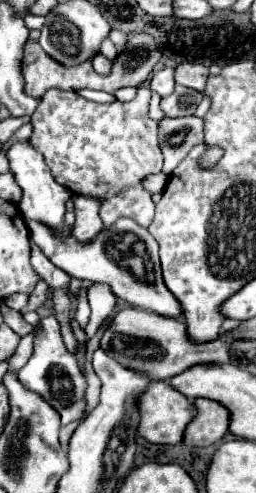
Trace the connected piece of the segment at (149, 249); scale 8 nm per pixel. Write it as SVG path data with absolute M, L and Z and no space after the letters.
M120 217L112 227L102 231L90 245L78 243L74 237L60 241L54 233L36 221L28 221L28 231L32 243L40 247L40 251L70 277L86 279L92 283L108 283L116 297L130 303L132 307L164 315L164 317L182 317L182 307L164 285L160 259L158 259L158 243L154 237L140 225L136 225L128 217Z

